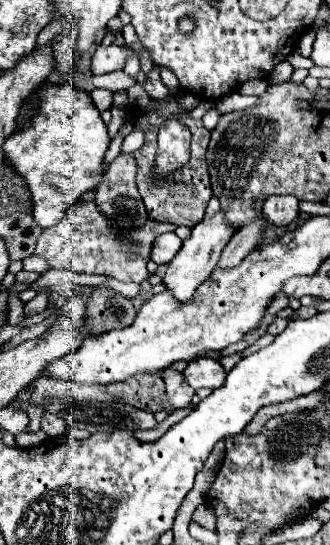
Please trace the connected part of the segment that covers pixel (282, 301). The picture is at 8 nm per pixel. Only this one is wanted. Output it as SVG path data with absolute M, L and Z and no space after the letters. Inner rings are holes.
M278 293L278 295L274 295L274 299L268 303L264 315L276 315L276 313L278 313L280 309L284 309L284 307L288 307L288 297L282 295L282 293Z

